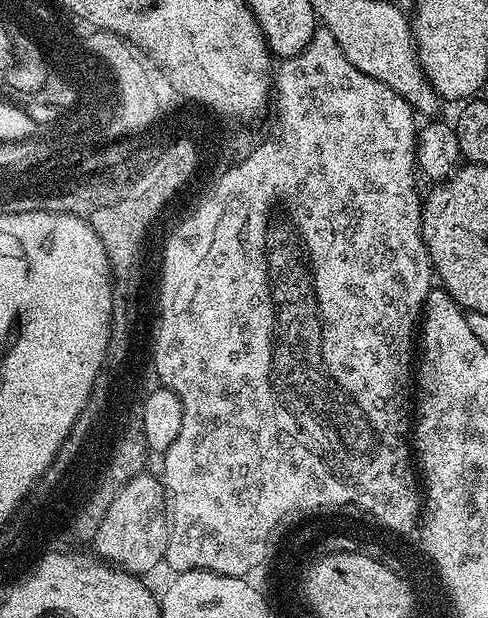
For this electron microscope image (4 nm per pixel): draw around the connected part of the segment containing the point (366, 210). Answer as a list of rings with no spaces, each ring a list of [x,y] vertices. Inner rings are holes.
[[[324,27],[318,28],[311,41],[297,55],[289,57],[289,65],[285,65],[285,69],[282,69],[281,75],[276,77],[276,79],[278,79],[278,88],[280,89],[280,97],[278,98],[280,120],[278,123],[275,123],[273,140],[263,145],[260,152],[253,153],[253,157],[249,161],[245,161],[245,165],[241,165],[241,169],[233,169],[233,173],[229,173],[229,177],[225,177],[225,181],[221,181],[221,185],[217,185],[217,193],[213,193],[213,197],[209,197],[209,205],[205,205],[205,209],[201,209],[201,213],[197,213],[197,217],[193,217],[193,221],[189,221],[189,225],[180,228],[180,233],[177,233],[177,237],[173,237],[169,241],[165,273],[173,271],[173,269],[177,273],[185,273],[185,279],[189,279],[187,285],[185,285],[187,295],[191,293],[189,301],[197,301],[197,303],[191,303],[191,305],[199,307],[199,309],[195,309],[195,311],[199,311],[195,315],[199,315],[199,319],[201,319],[201,323],[197,323],[197,321],[191,323],[191,329],[193,329],[191,333],[195,333],[195,329],[197,329],[199,335],[189,335],[185,343],[175,343],[177,345],[175,349],[171,347],[171,361],[173,359],[177,361],[177,363],[171,363],[171,371],[165,371],[165,367],[169,363],[159,363],[162,377],[169,381],[169,385],[180,390],[181,396],[185,399],[186,406],[183,409],[183,427],[179,427],[179,437],[175,439],[175,443],[171,443],[169,449],[164,450],[165,466],[159,472],[159,477],[164,482],[165,494],[168,497],[168,526],[170,533],[170,541],[167,543],[163,561],[166,566],[169,564],[173,571],[177,573],[206,569],[219,575],[248,578],[249,575],[245,572],[245,569],[257,571],[262,568],[264,557],[272,552],[273,543],[277,540],[278,533],[281,533],[285,525],[288,525],[291,521],[296,521],[302,513],[317,509],[317,506],[335,505],[343,501],[349,501],[357,509],[362,505],[366,505],[369,506],[369,509],[376,510],[377,517],[384,518],[388,525],[392,525],[393,528],[397,529],[408,529],[409,525],[412,524],[413,515],[416,513],[413,481],[418,474],[415,472],[415,457],[411,452],[411,422],[415,417],[415,334],[418,332],[423,306],[435,274],[433,265],[429,261],[429,252],[423,243],[423,235],[421,234],[421,206],[423,204],[423,197],[420,192],[417,194],[418,174],[415,172],[415,154],[417,151],[417,130],[419,125],[418,122],[413,122],[415,110],[407,103],[407,99],[403,99],[403,95],[391,91],[391,87],[387,87],[387,83],[379,83],[379,79],[371,79],[371,75],[363,75],[363,71],[359,71],[359,67],[351,67],[351,63],[347,63],[347,59],[343,55],[339,43],[335,43],[335,39],[329,34],[328,29]],[[215,237],[219,239],[215,245],[219,245],[219,247],[221,245],[231,245],[231,255],[229,257],[227,255],[215,255],[215,267],[211,267],[213,265],[213,255],[209,255],[209,251],[203,253],[203,249],[213,245]]]

